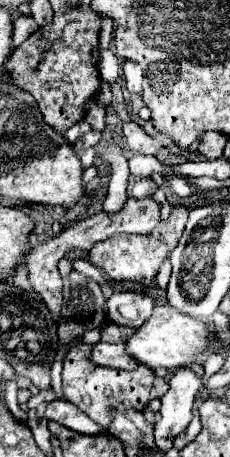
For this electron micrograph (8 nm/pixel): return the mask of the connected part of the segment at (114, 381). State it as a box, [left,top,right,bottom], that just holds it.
[63,344,167,432]

